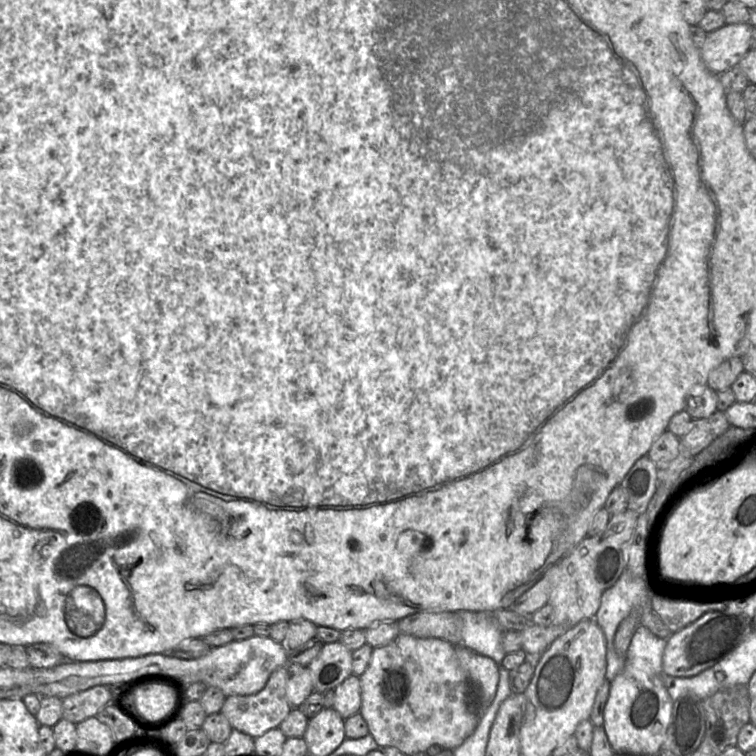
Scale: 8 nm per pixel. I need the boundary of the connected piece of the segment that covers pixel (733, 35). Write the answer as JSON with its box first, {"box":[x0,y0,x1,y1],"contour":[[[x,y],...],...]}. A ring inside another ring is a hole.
{"box":[700,22,753,75],"contour":[[[749,22],[726,23],[717,30],[707,33],[705,43],[700,49],[705,66],[716,75],[737,67],[751,49],[750,38],[753,28]]]}

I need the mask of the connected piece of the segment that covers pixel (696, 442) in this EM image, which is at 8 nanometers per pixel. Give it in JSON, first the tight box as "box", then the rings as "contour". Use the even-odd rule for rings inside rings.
{"box":[681,410,729,457],"contour":[[[718,410],[708,417],[692,419],[688,432],[681,437],[681,445],[695,457],[729,427],[724,412]]]}

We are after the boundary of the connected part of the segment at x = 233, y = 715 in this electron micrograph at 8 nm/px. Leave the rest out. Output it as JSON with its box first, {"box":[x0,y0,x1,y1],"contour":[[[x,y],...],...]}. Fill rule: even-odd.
{"box":[220,666,292,738],"contour":[[[287,666],[276,669],[269,677],[265,687],[256,694],[226,696],[220,712],[227,718],[231,727],[253,738],[268,730],[278,728],[292,710],[286,693]]]}

